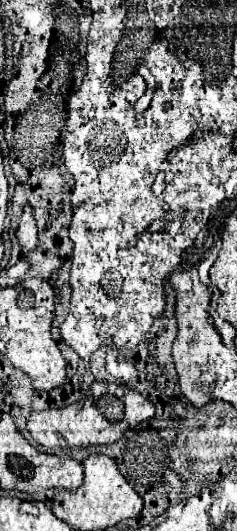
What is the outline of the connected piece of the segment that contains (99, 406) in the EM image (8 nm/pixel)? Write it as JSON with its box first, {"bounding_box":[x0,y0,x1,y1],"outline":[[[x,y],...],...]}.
{"bounding_box":[28,388,154,448],"outline":[[[124,388],[122,396],[104,394],[100,398],[84,398],[62,408],[32,412],[28,416],[28,430],[32,438],[44,448],[82,448],[88,444],[114,444],[126,430],[154,416],[154,404],[136,390]]]}

